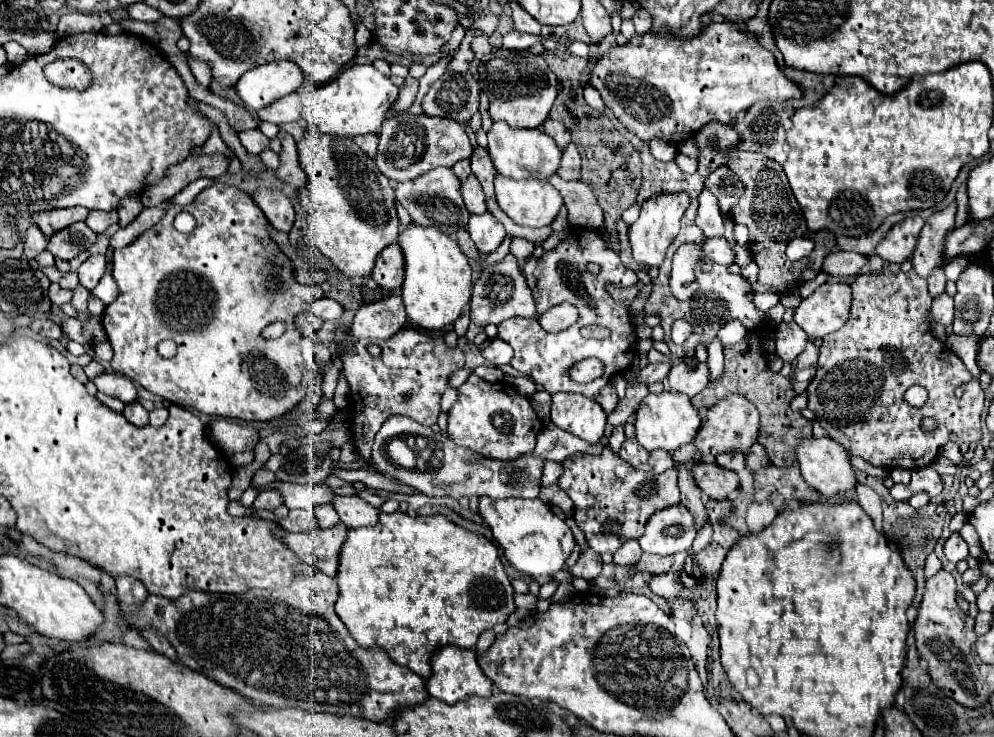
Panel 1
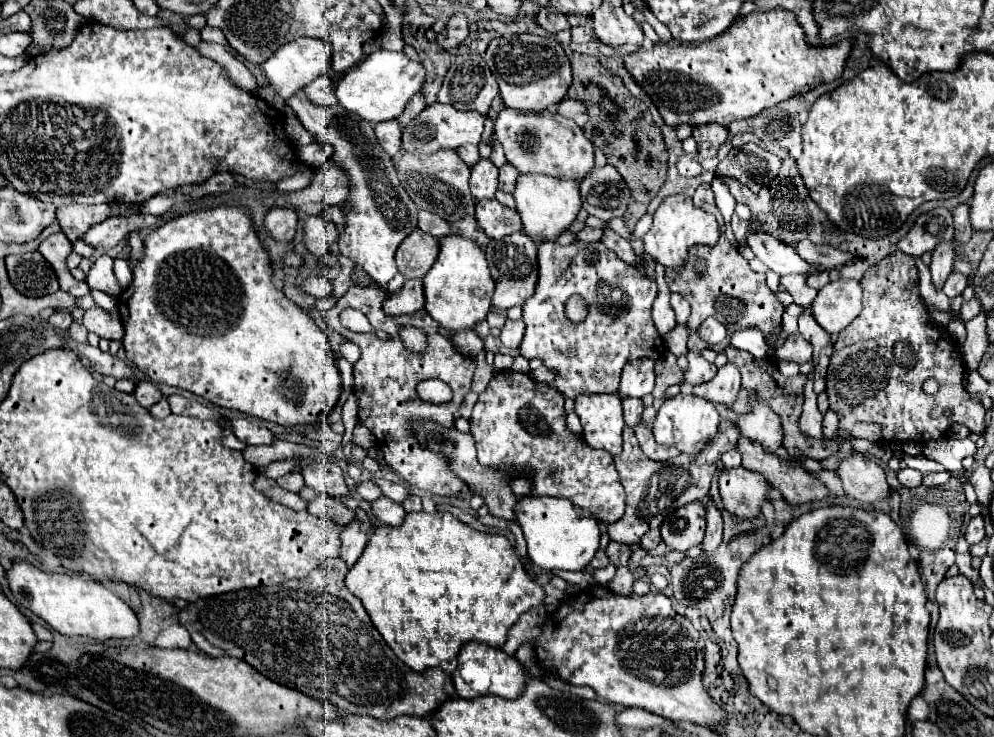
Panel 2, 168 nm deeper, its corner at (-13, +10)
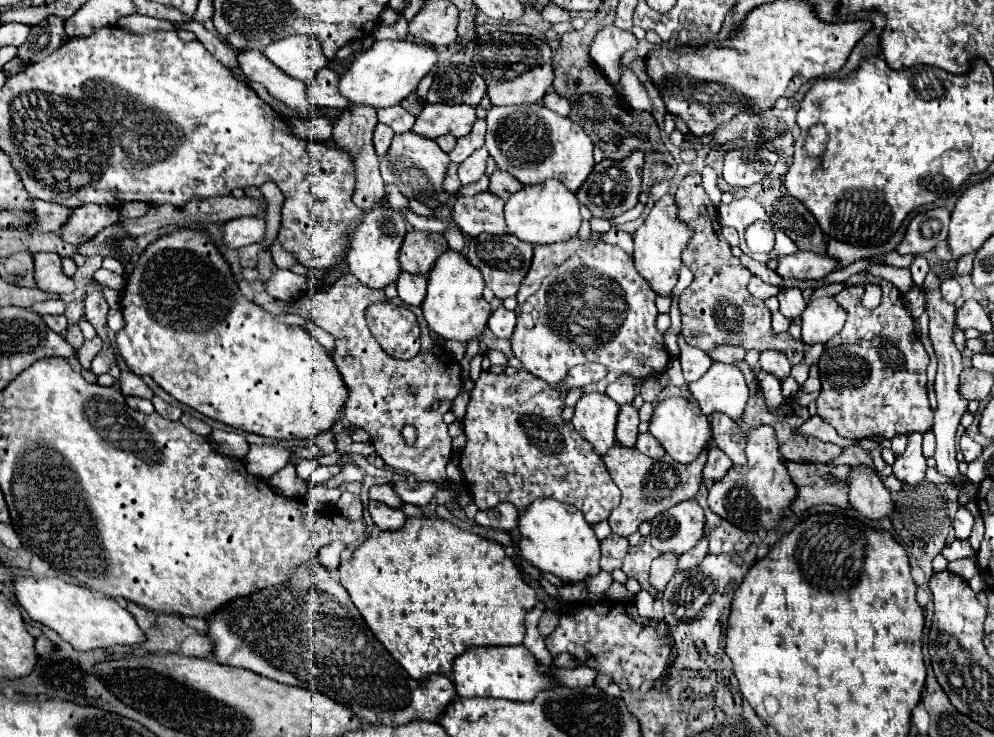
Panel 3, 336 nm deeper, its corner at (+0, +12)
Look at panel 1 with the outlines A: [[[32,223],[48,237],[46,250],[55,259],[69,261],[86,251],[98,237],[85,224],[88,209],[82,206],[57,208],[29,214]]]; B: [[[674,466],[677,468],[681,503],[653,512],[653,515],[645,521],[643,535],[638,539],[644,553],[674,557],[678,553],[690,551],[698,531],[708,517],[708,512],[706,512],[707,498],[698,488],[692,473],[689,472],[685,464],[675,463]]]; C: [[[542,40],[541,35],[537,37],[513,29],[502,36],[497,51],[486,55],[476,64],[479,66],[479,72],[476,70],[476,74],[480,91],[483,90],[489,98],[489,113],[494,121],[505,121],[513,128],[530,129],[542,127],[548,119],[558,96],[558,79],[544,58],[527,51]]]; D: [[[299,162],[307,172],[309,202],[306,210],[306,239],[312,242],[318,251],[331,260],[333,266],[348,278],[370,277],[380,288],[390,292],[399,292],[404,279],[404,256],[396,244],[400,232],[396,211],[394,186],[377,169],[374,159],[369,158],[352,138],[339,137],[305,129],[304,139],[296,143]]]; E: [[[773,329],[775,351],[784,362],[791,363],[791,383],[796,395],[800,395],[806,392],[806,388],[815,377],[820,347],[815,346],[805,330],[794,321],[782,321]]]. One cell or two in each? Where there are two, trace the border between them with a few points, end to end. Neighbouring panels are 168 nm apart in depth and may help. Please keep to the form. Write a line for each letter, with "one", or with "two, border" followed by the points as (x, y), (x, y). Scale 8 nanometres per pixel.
A: two, border (83, 221), (79, 220), (67, 227), (62, 227), (48, 237)
B: two, border (681, 503), (693, 516), (693, 523), (698, 530)
C: two, border (499, 48), (513, 50), (526, 51)
D: two, border (395, 243), (387, 245), (376, 256), (369, 274), (370, 276)
E: two, border (809, 340), (801, 352), (791, 363)

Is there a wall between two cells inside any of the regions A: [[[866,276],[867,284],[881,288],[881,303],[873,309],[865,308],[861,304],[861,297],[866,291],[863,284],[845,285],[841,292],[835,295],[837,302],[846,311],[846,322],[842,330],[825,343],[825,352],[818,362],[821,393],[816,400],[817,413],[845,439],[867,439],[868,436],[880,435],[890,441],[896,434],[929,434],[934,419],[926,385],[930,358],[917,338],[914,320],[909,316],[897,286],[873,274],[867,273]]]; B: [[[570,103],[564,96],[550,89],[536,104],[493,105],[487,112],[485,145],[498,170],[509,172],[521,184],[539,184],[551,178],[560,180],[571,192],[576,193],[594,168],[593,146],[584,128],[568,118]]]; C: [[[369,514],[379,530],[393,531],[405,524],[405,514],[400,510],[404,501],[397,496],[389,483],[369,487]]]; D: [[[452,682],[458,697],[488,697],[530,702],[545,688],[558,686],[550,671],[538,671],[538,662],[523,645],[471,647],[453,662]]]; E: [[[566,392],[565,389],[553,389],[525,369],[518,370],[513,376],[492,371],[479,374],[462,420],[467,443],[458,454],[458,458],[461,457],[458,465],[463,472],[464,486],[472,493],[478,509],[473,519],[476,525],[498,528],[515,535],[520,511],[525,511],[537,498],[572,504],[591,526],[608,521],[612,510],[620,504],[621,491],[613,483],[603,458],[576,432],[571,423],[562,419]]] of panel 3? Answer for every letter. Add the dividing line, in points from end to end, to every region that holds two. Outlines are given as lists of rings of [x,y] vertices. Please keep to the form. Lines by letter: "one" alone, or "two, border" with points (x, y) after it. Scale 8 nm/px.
A: one
B: two, border (541, 101), (552, 111), (567, 117)
C: two, border (370, 500), (376, 499), (390, 507), (399, 508)
D: one
E: two, border (478, 510), (492, 507), (501, 501), (507, 501), (519, 511)

